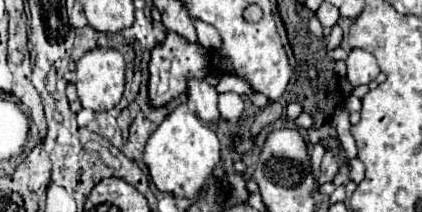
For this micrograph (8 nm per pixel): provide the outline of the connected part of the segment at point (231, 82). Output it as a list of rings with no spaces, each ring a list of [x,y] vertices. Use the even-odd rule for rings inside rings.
[[[227,73],[227,75],[221,77],[221,81],[219,81],[219,85],[217,85],[217,91],[219,91],[219,93],[235,91],[235,93],[239,93],[239,95],[251,95],[251,93],[253,93],[251,85],[249,85],[243,77],[237,77],[237,75],[231,75],[231,73]]]

